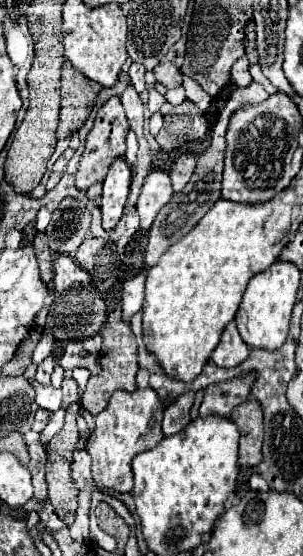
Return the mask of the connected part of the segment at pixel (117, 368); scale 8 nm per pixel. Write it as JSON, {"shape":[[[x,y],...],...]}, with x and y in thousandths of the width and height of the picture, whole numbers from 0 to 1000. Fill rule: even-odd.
{"shape":[[[383,552],[363,567],[356,577],[343,581],[343,588],[330,592],[330,606],[337,606],[337,628],[323,635],[323,649],[330,649],[330,671],[304,674],[284,696],[284,707],[271,714],[271,728],[304,743],[323,746],[350,728],[363,710],[383,700],[416,700],[416,703],[442,703],[449,700],[449,667],[455,667],[455,628],[449,628],[449,606],[429,592],[429,585],[403,574],[403,559],[396,552]]]}

